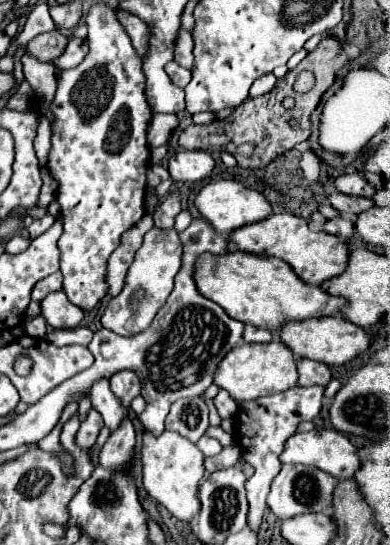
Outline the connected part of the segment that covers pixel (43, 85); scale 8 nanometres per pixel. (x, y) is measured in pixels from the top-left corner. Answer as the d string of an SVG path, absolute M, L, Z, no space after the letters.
M25 51L25 55L21 57L21 65L23 65L23 75L29 81L29 85L35 89L35 93L45 95L45 109L47 109L47 119L53 121L51 113L49 113L49 103L55 95L55 77L57 77L57 67L53 63L41 63L37 59L33 59L29 55L29 51Z

